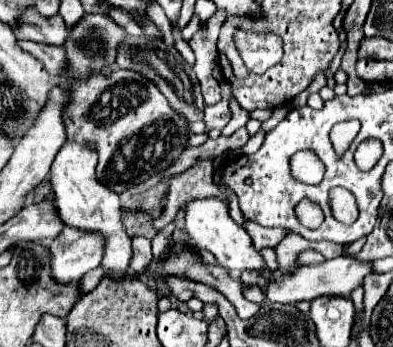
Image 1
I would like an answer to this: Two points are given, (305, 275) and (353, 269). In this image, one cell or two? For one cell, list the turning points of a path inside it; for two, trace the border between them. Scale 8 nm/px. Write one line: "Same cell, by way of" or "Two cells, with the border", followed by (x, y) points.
Same cell, by way of (341, 279)

